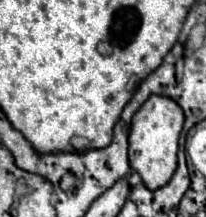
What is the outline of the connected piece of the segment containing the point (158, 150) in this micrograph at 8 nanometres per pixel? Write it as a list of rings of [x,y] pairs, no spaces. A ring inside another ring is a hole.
[[[150,96],[132,118],[130,126],[130,146],[128,160],[132,170],[136,170],[148,190],[158,190],[166,186],[178,166],[178,138],[184,124],[182,108],[168,96]]]

